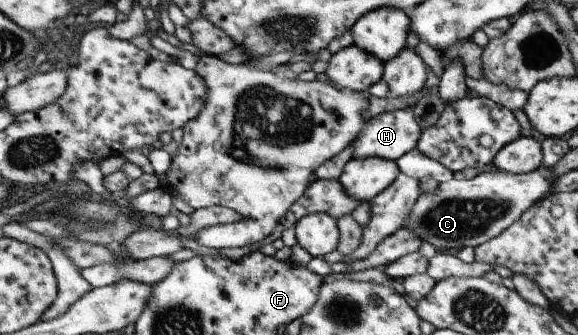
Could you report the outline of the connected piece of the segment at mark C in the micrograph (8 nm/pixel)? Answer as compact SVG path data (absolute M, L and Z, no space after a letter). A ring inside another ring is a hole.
M545 166L524 174L497 170L483 171L469 180L451 178L438 183L437 189L419 195L403 226L422 242L431 243L436 250L448 248L455 252L465 247L474 248L501 235L535 201L552 194L553 181L555 175Z

